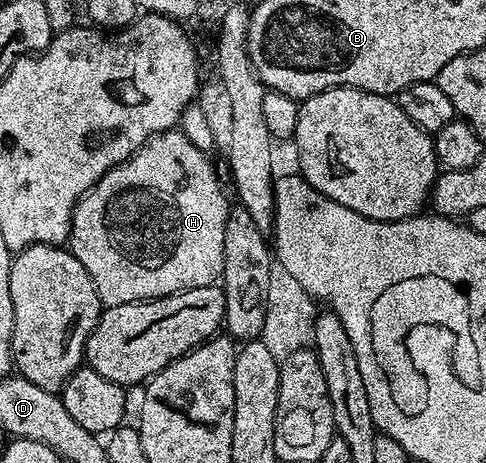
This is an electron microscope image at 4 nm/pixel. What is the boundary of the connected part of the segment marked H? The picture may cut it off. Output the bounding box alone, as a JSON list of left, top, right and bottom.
[67,129,230,307]

